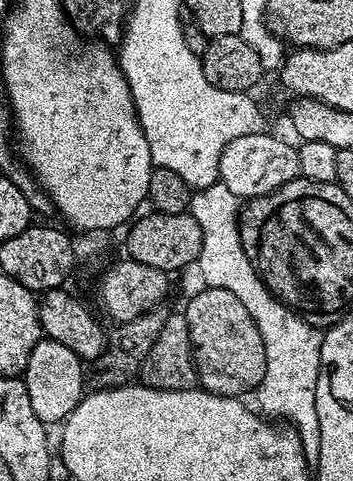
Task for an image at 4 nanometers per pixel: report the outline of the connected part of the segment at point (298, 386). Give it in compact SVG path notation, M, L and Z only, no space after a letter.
M216 184L206 186L205 189L192 193L189 213L195 217L197 224L201 224L201 252L197 269L203 273L206 285L210 288L225 288L225 292L233 292L235 302L245 304L249 316L253 316L253 324L257 324L257 332L261 332L261 340L265 344L266 372L261 384L255 391L255 397L261 406L260 411L268 417L285 418L294 426L303 445L304 456L308 465L318 465L322 454L322 434L317 419L316 392L314 383L317 380L320 364L320 350L323 343L323 334L315 326L310 326L306 317L300 316L292 310L286 302L280 302L270 288L266 286L259 276L259 271L243 251L241 236L239 235L239 215L241 213L241 199L235 195L230 185Z

